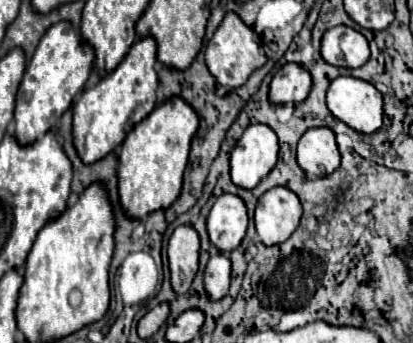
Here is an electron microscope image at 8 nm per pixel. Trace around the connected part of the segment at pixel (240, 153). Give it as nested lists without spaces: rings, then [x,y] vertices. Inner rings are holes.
[[[249,125],[231,153],[231,179],[235,185],[253,189],[277,161],[279,143],[269,125]]]

